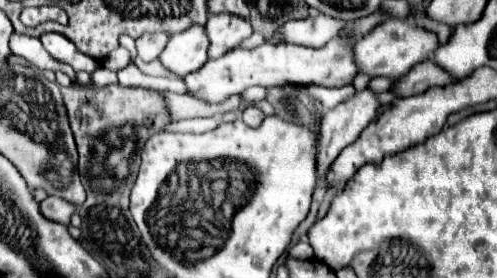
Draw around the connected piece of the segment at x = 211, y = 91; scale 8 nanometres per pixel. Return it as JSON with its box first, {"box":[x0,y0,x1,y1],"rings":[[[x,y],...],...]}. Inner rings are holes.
{"box":[185,36,359,102],"rings":[[[343,36],[333,38],[323,48],[307,48],[297,44],[271,44],[265,42],[253,50],[233,48],[225,56],[217,60],[209,60],[203,68],[185,76],[185,84],[191,96],[207,102],[223,102],[233,94],[241,94],[249,86],[325,86],[325,88],[339,88],[351,84],[353,78],[359,74],[355,58],[353,58],[353,44],[347,44]]]}

